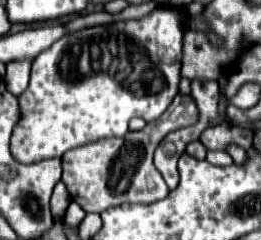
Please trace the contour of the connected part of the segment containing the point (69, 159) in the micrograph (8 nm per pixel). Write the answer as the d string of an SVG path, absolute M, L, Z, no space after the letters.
M175 96L175 100L171 102L171 106L151 124L147 124L143 130L139 132L127 132L123 138L101 138L97 142L91 142L87 146L79 146L73 148L69 152L63 154L63 184L71 196L71 200L75 200L85 212L103 212L105 208L111 206L119 206L121 202L129 202L129 204L151 204L157 200L163 200L169 194L167 184L163 182L161 174L157 172L157 168L153 166L153 152L157 148L157 144L173 130L181 128L181 126L189 126L189 122L197 120L197 108L191 96Z

